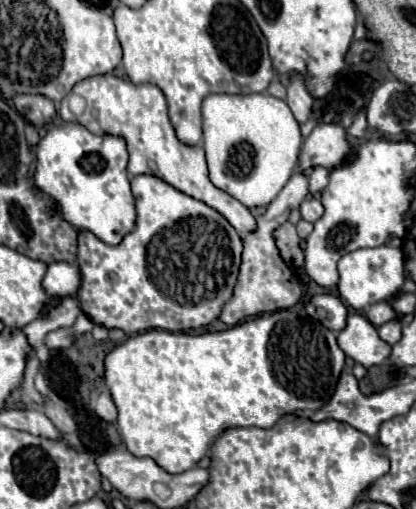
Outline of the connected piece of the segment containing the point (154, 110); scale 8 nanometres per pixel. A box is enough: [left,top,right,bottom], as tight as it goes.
[59,74,255,236]

